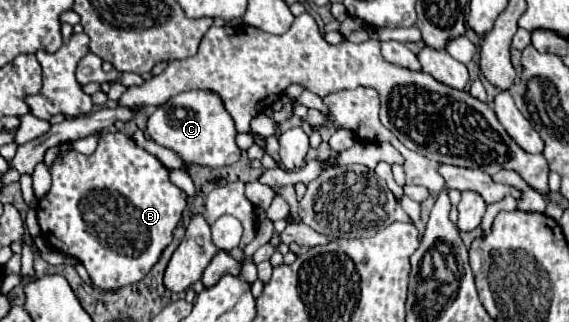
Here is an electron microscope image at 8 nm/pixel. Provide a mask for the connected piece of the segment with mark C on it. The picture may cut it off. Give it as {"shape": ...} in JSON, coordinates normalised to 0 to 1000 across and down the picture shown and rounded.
{"shape":[[[334,280],[299,304],[288,329],[278,329],[274,348],[264,360],[260,416],[274,447],[309,472],[320,497],[323,528],[330,528],[334,516],[390,522],[418,503],[422,491],[422,460],[415,453],[411,373],[394,342],[387,298],[376,286]]]}

